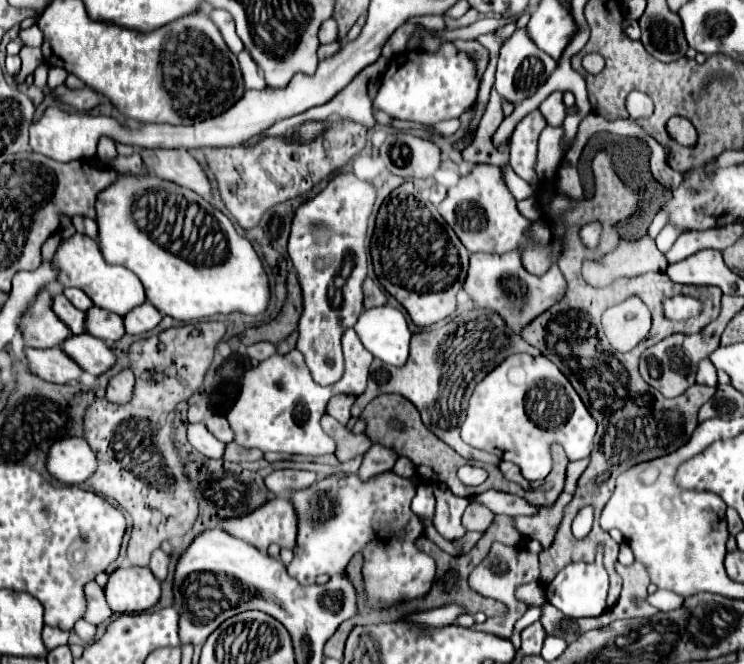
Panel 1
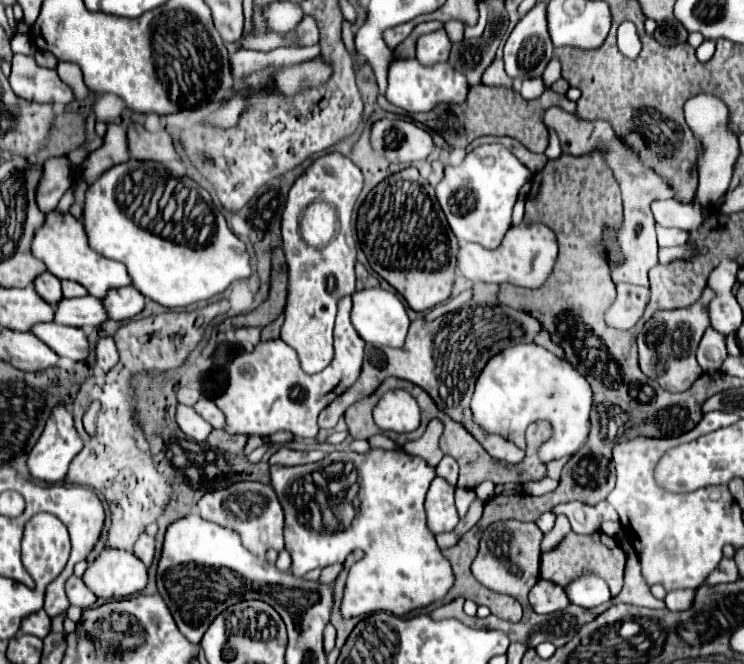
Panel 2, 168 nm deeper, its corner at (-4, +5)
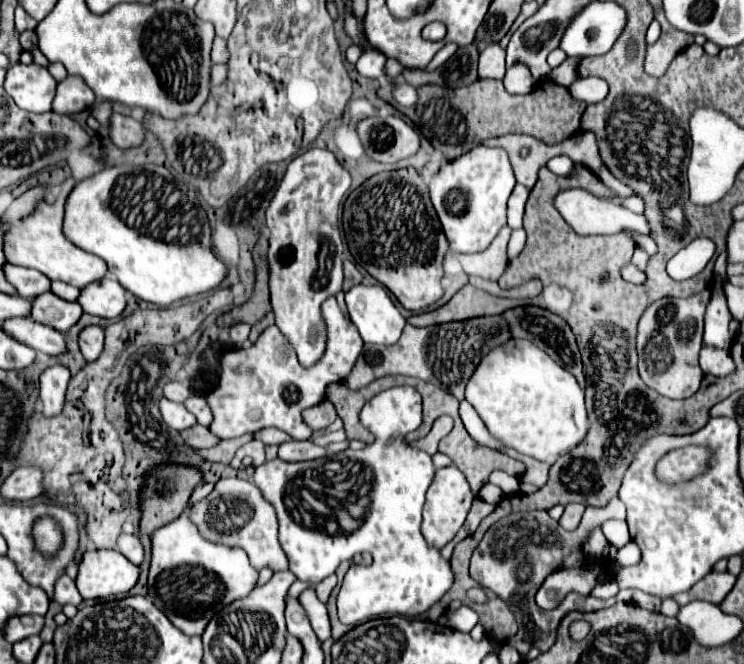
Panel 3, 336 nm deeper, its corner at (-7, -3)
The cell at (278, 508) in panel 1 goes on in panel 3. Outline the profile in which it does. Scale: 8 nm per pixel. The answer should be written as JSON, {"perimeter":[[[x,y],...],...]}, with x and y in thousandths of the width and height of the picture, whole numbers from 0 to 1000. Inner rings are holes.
{"perimeter":[[[324,720],[294,723],[289,729],[289,738],[278,750],[257,762],[254,780],[265,792],[267,804],[281,816],[292,816],[310,825],[327,825],[340,855],[364,855],[367,861],[386,858],[386,837],[372,813],[370,768],[362,756],[356,756],[356,750],[348,744],[348,735],[340,726]]]}

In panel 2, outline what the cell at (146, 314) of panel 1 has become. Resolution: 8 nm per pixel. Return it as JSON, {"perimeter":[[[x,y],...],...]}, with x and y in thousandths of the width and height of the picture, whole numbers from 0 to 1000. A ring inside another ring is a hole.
{"perimeter":[[[172,431],[169,437],[145,443],[140,461],[145,461],[145,476],[151,482],[175,482],[196,464],[196,449],[180,431]]]}

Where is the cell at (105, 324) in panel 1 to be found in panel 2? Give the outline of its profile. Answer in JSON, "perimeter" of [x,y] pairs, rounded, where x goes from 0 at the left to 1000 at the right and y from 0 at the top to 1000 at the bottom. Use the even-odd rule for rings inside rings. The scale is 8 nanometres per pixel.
{"perimeter":[[[126,446],[113,449],[83,449],[81,461],[75,461],[75,479],[73,485],[86,491],[102,491],[102,494],[132,494],[142,482],[148,482],[137,452]]]}

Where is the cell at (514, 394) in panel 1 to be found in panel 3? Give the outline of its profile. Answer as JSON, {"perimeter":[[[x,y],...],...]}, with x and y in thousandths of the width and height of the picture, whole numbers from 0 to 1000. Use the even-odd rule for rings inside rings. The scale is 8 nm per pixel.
{"perimeter":[[[687,509],[652,533],[628,575],[625,599],[668,663],[730,696],[762,684],[792,648],[784,587],[773,566],[711,512]]]}

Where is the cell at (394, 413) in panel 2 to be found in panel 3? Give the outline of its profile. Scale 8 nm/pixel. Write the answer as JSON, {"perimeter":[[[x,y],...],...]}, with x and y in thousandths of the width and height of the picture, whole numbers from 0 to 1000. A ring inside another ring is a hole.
{"perimeter":[[[552,581],[515,587],[485,614],[485,639],[504,654],[504,666],[485,678],[461,678],[450,687],[437,687],[415,696],[364,693],[343,705],[340,729],[351,738],[353,750],[370,765],[375,783],[375,816],[388,840],[388,858],[415,880],[426,880],[445,867],[461,843],[472,843],[483,831],[499,831],[499,852],[472,852],[464,864],[453,901],[456,934],[461,940],[488,940],[515,925],[560,928],[577,919],[609,880],[606,852],[593,840],[590,828],[577,825],[566,804],[566,768],[571,741],[585,714],[579,687],[544,666],[544,657],[566,639],[566,596]]]}

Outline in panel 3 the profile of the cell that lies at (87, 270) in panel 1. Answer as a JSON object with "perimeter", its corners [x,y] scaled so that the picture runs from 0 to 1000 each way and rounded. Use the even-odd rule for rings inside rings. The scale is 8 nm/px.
{"perimeter":[[[98,268],[87,271],[85,292],[71,307],[50,304],[44,322],[34,325],[26,337],[17,337],[15,349],[4,352],[4,358],[7,358],[4,380],[9,386],[9,395],[15,395],[15,398],[47,404],[47,407],[58,410],[66,422],[82,422],[82,425],[90,425],[95,431],[112,434],[120,425],[138,419],[144,410],[144,398],[138,392],[133,392],[128,383],[112,380],[109,373],[103,373],[101,367],[95,367],[85,355],[85,346],[82,346],[82,340],[85,340],[85,307],[87,307],[87,295],[95,289],[98,280],[101,280]]]}

